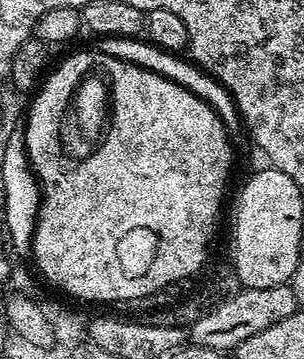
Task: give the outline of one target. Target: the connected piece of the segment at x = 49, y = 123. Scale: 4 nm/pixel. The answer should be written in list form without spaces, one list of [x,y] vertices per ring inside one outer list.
[[[88,50],[74,52],[66,57],[54,70],[52,68],[49,71],[49,74],[35,91],[32,98],[34,100],[23,123],[28,160],[34,175],[39,181],[41,193],[45,196],[50,192],[56,192],[65,176],[70,176],[70,172],[75,169],[64,154],[62,128],[66,112],[68,116],[71,109],[76,90],[82,80],[89,77],[94,64],[96,66],[96,60],[103,71],[110,66],[110,64],[106,64],[106,60],[111,57],[110,55],[99,53],[96,58],[95,53],[92,50],[91,52]]]

